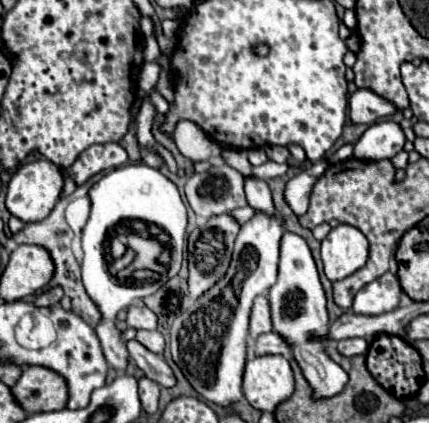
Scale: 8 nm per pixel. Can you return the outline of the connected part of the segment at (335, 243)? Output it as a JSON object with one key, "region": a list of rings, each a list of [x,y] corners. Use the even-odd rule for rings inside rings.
{"region":[[[337,225],[321,241],[323,271],[329,281],[345,279],[361,269],[367,261],[369,243],[365,235],[351,225]]]}

